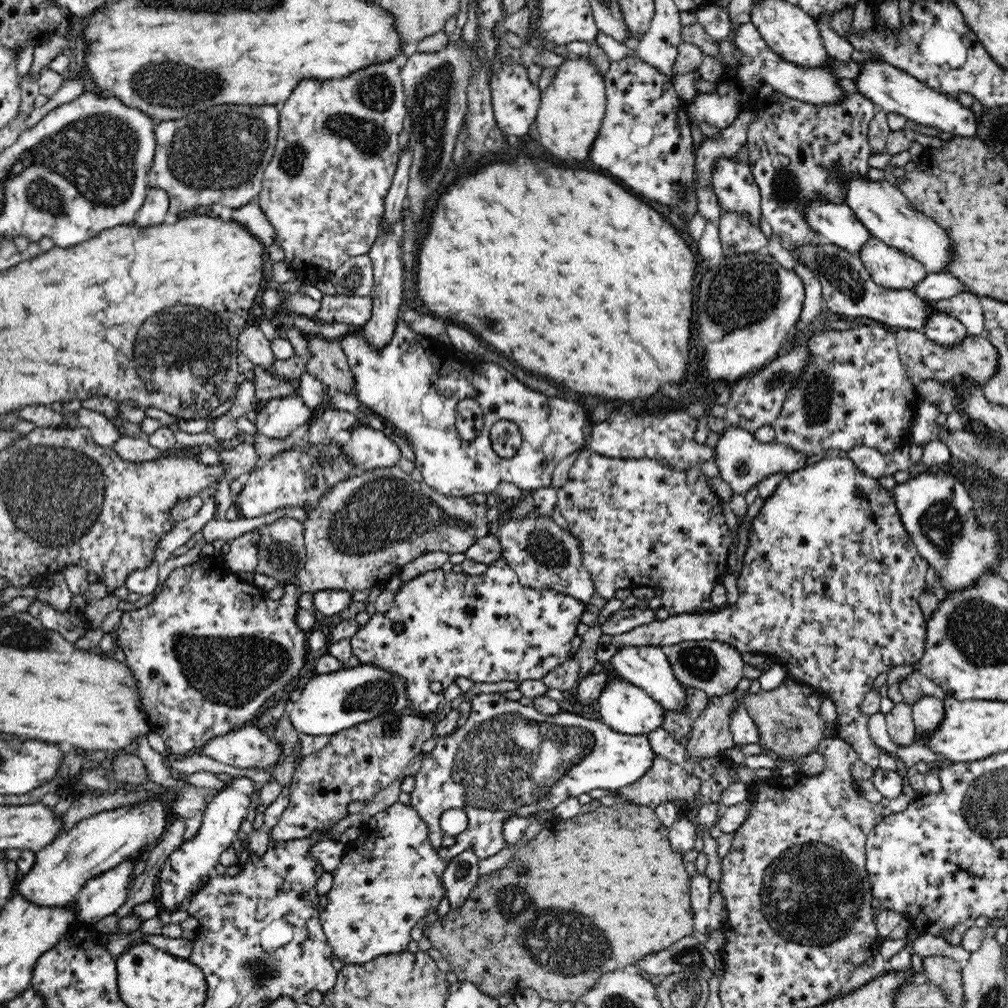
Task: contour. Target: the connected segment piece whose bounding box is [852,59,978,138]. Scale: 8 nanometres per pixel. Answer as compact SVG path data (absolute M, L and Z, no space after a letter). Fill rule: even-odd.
M872 59L857 62L856 60L856 63L860 65L858 76L852 78L856 90L877 105L878 109L884 109L887 113L902 114L918 124L935 126L944 132L954 132L958 136L966 138L975 136L978 114L972 112L970 107L962 106L959 98L948 97L928 88L912 75L886 61Z

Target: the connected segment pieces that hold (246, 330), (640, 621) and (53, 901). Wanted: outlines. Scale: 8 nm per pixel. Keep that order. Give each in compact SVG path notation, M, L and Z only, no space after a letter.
M250 320L249 325L245 325L239 335L238 352L246 356L255 365L262 364L264 368L272 368L274 355L268 338L264 336L258 325Z
M645 604L641 606L622 607L621 609L610 613L610 615L601 623L602 634L620 634L628 632L640 625L648 624L658 618L656 612L660 609L651 609Z
M158 797L86 818L34 853L32 869L18 877L13 892L34 905L64 907L77 914L77 896L87 881L116 869L126 856L136 857L142 846L160 840L175 818L172 808L165 810Z

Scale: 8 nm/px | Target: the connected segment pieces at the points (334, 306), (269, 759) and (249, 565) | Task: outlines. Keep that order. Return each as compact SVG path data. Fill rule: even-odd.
M324 295L320 308L312 319L319 324L349 325L351 328L362 328L371 318L372 302L369 297Z
M256 724L213 737L201 749L200 754L238 769L267 768L283 755L279 745Z
M253 528L250 532L238 536L229 542L230 550L224 561L232 573L253 572L258 566L258 551L262 542L261 528Z

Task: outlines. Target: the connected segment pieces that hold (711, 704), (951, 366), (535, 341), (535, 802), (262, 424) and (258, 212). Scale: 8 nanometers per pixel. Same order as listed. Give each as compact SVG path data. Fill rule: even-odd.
M734 688L732 692L726 692L722 696L708 696L708 706L702 710L691 728L692 736L683 742L684 750L690 758L710 757L727 750L731 746L741 748L742 745L735 745L729 729L729 717L740 694L741 692Z
M896 329L895 336L897 351L905 371L915 385L920 380L930 380L930 378L946 383L959 377L971 379L982 385L988 378L994 376L998 366L996 347L984 335L972 335L969 332L956 346L942 346L927 338L922 331L911 329Z
M514 156L506 162L496 162L496 164L484 164L480 166L478 170L474 170L474 174L466 174L462 178L456 180L454 186L448 186L434 202L432 210L430 210L430 218L428 218L428 234L422 238L422 242L418 242L417 254L414 259L418 262L416 268L418 276L418 297L422 300L422 303L430 310L434 312L436 316L444 319L446 323L452 323L453 325L472 332L472 335L479 339L492 344L496 348L497 352L505 353L506 356L510 356L512 360L516 360L520 366L528 370L530 373L542 374L550 380L556 380L560 384L566 385L574 392L590 394L600 394L600 396L606 396L610 399L618 400L634 400L634 398L648 399L650 396L654 396L662 384L674 384L674 382L680 382L680 380L686 380L686 370L688 370L688 360L690 360L690 334L692 334L692 294L694 294L694 274L696 274L696 262L694 262L694 254L690 252L688 244L682 240L682 236L676 232L674 227L670 225L656 210L652 209L649 205L646 205L645 201L641 201L634 195L632 191L626 191L624 186L618 185L615 179L610 179L602 174L596 174L594 171L588 172L586 169L580 170L580 168L558 168L550 162L544 162L544 160L538 160L538 158L526 158L526 156Z
M500 693L475 695L464 726L449 735L438 738L432 752L424 755L422 766L415 775L416 786L409 793L409 806L428 825L429 841L438 854L448 861L468 849L472 849L479 860L498 854L504 848L502 824L507 814L523 815L531 810L554 811L568 798L588 794L594 788L609 792L632 785L652 766L655 756L644 735L622 734L612 730L602 720L582 717L582 714L571 709L565 708L558 714L540 713L519 701L506 700ZM452 809L465 810L468 826L464 832L453 836L455 840L452 845L443 846L445 834L440 826L440 818L446 810Z
M274 398L257 413L256 433L268 438L286 438L298 426L310 421L312 411L298 398Z
M258 204L244 205L243 207L233 209L230 213L229 220L240 223L264 247L277 242L274 227L264 217L264 213L262 213L262 209L260 209L260 205Z

